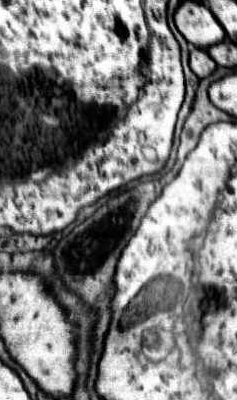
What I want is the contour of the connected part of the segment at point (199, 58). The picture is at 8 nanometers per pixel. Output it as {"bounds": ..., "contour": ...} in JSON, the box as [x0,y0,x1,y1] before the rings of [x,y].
{"bounds":[189,47,217,79],"contour":[[[193,47],[191,49],[191,55],[189,55],[189,67],[193,69],[193,73],[203,79],[207,75],[211,75],[217,67],[217,63],[207,55],[205,49],[199,49],[199,47]]]}

